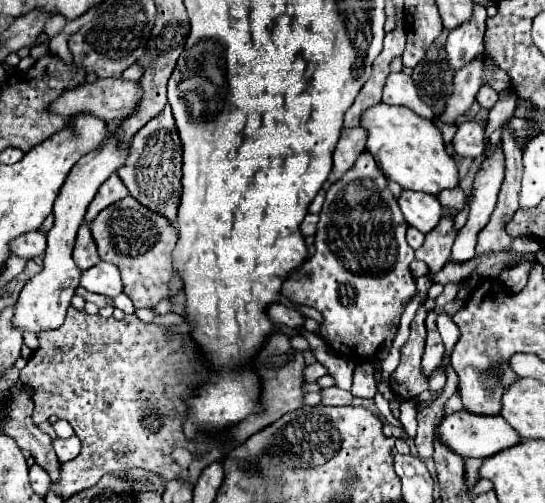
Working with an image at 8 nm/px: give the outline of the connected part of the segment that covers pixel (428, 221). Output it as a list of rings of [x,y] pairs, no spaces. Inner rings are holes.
[[[402,190],[398,196],[398,206],[410,226],[416,226],[420,232],[430,232],[438,220],[442,218],[442,206],[438,198],[430,198],[430,194]]]

